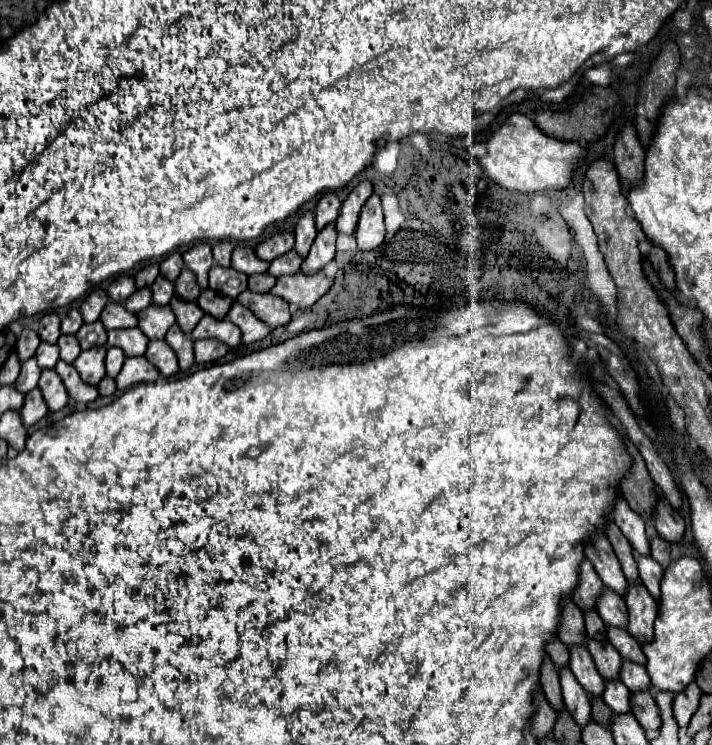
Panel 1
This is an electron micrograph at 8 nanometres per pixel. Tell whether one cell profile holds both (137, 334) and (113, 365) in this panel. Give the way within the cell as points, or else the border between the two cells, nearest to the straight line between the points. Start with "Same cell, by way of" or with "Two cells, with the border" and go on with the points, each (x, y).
Two cells, with the border (108, 346), (118, 347), (119, 349), (122, 349), (123, 353), (126, 355), (126, 358)

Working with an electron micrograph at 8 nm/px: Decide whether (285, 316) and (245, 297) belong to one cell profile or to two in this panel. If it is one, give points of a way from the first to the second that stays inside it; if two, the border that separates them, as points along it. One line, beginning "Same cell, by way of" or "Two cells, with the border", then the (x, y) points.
Same cell, by way of (268, 301)

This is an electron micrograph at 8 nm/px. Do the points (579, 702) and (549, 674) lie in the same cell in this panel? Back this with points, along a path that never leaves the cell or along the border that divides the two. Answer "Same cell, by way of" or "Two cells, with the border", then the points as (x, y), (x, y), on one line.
Two cells, with the border (559, 670), (562, 694), (566, 710)

